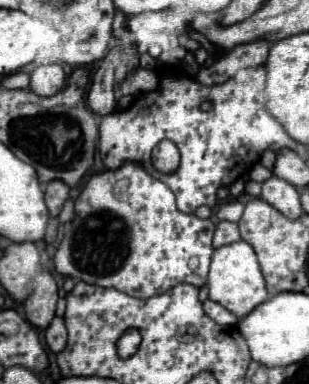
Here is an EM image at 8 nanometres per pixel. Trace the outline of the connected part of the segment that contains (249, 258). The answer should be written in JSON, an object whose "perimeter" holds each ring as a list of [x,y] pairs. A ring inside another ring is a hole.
{"perimeter":[[[244,240],[226,244],[214,250],[210,274],[208,274],[208,288],[210,288],[210,300],[222,304],[226,310],[230,310],[238,318],[246,318],[246,314],[250,314],[256,306],[268,300],[266,282],[264,282],[258,258],[252,246]]]}

